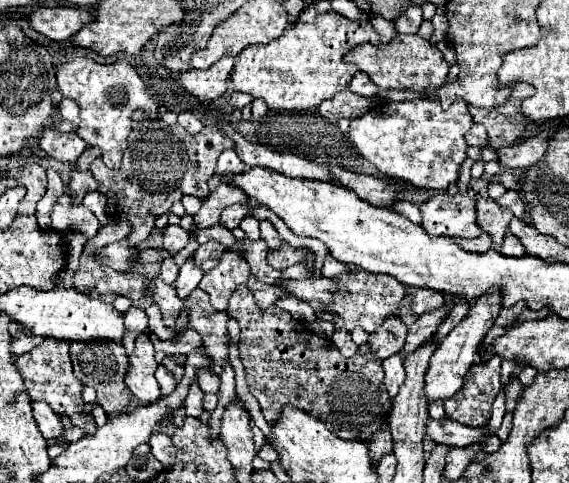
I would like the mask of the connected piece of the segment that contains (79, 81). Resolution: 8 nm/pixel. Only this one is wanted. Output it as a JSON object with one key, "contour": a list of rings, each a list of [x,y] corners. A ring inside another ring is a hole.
{"contour":[[[77,58],[65,62],[57,68],[57,88],[65,98],[71,98],[81,108],[81,124],[77,134],[87,142],[89,148],[101,150],[101,160],[109,168],[121,166],[121,156],[127,148],[127,136],[131,130],[145,124],[155,124],[159,120],[159,104],[155,96],[147,92],[141,76],[127,62],[115,64],[97,64],[91,58]],[[143,112],[141,120],[135,120],[133,114]]]}

